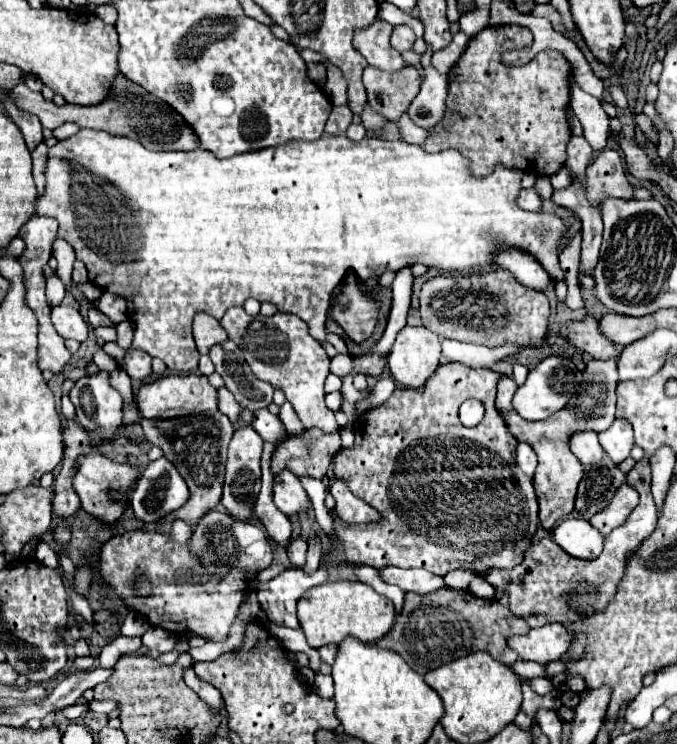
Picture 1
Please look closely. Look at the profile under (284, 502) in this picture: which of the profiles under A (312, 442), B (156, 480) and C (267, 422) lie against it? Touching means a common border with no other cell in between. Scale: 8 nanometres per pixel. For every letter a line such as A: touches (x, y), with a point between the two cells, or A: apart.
A: touches (288, 469)
B: apart
C: apart

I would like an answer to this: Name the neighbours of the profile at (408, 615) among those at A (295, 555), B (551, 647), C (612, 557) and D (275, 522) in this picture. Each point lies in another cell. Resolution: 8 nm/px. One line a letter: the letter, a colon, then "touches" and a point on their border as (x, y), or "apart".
A: apart
B: touches (513, 649)
C: touches (520, 617)
D: apart

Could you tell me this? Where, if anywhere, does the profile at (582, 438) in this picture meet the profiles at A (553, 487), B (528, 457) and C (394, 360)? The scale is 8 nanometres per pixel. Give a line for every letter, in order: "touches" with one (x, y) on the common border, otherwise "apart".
A: touches (573, 452)
B: apart
C: apart

